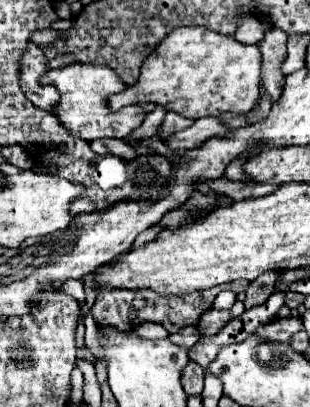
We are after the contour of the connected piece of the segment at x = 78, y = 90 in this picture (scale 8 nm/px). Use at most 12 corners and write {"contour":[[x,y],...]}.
{"contour":[[68,64],[40,84],[58,90],[54,116],[82,140],[126,138],[140,106],[112,112],[126,88],[106,66]]}

